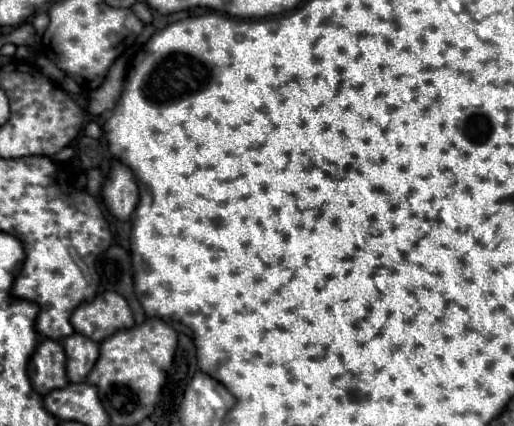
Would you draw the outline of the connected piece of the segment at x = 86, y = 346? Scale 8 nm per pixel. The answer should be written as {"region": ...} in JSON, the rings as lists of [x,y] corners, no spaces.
{"region":[[[74,333],[64,339],[64,353],[66,353],[66,373],[70,383],[84,381],[94,361],[98,359],[98,343],[90,341],[88,337]]]}

